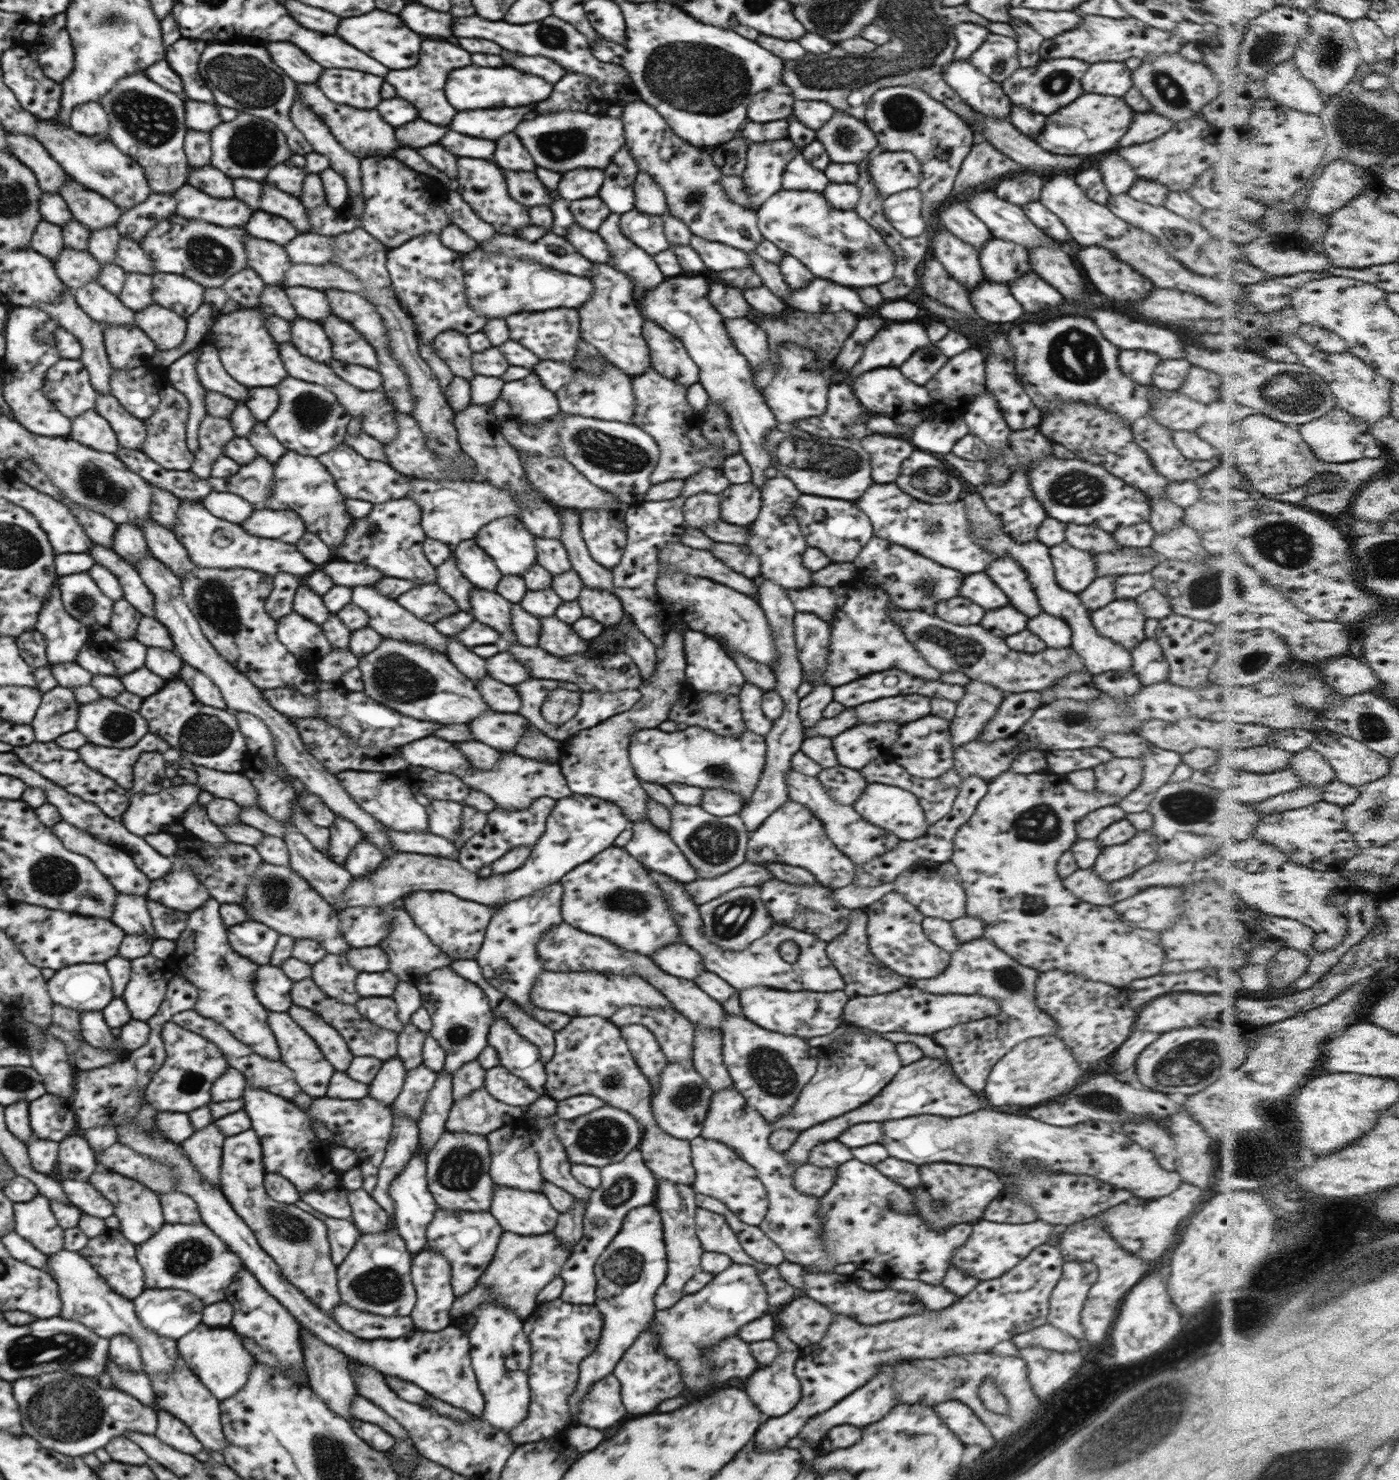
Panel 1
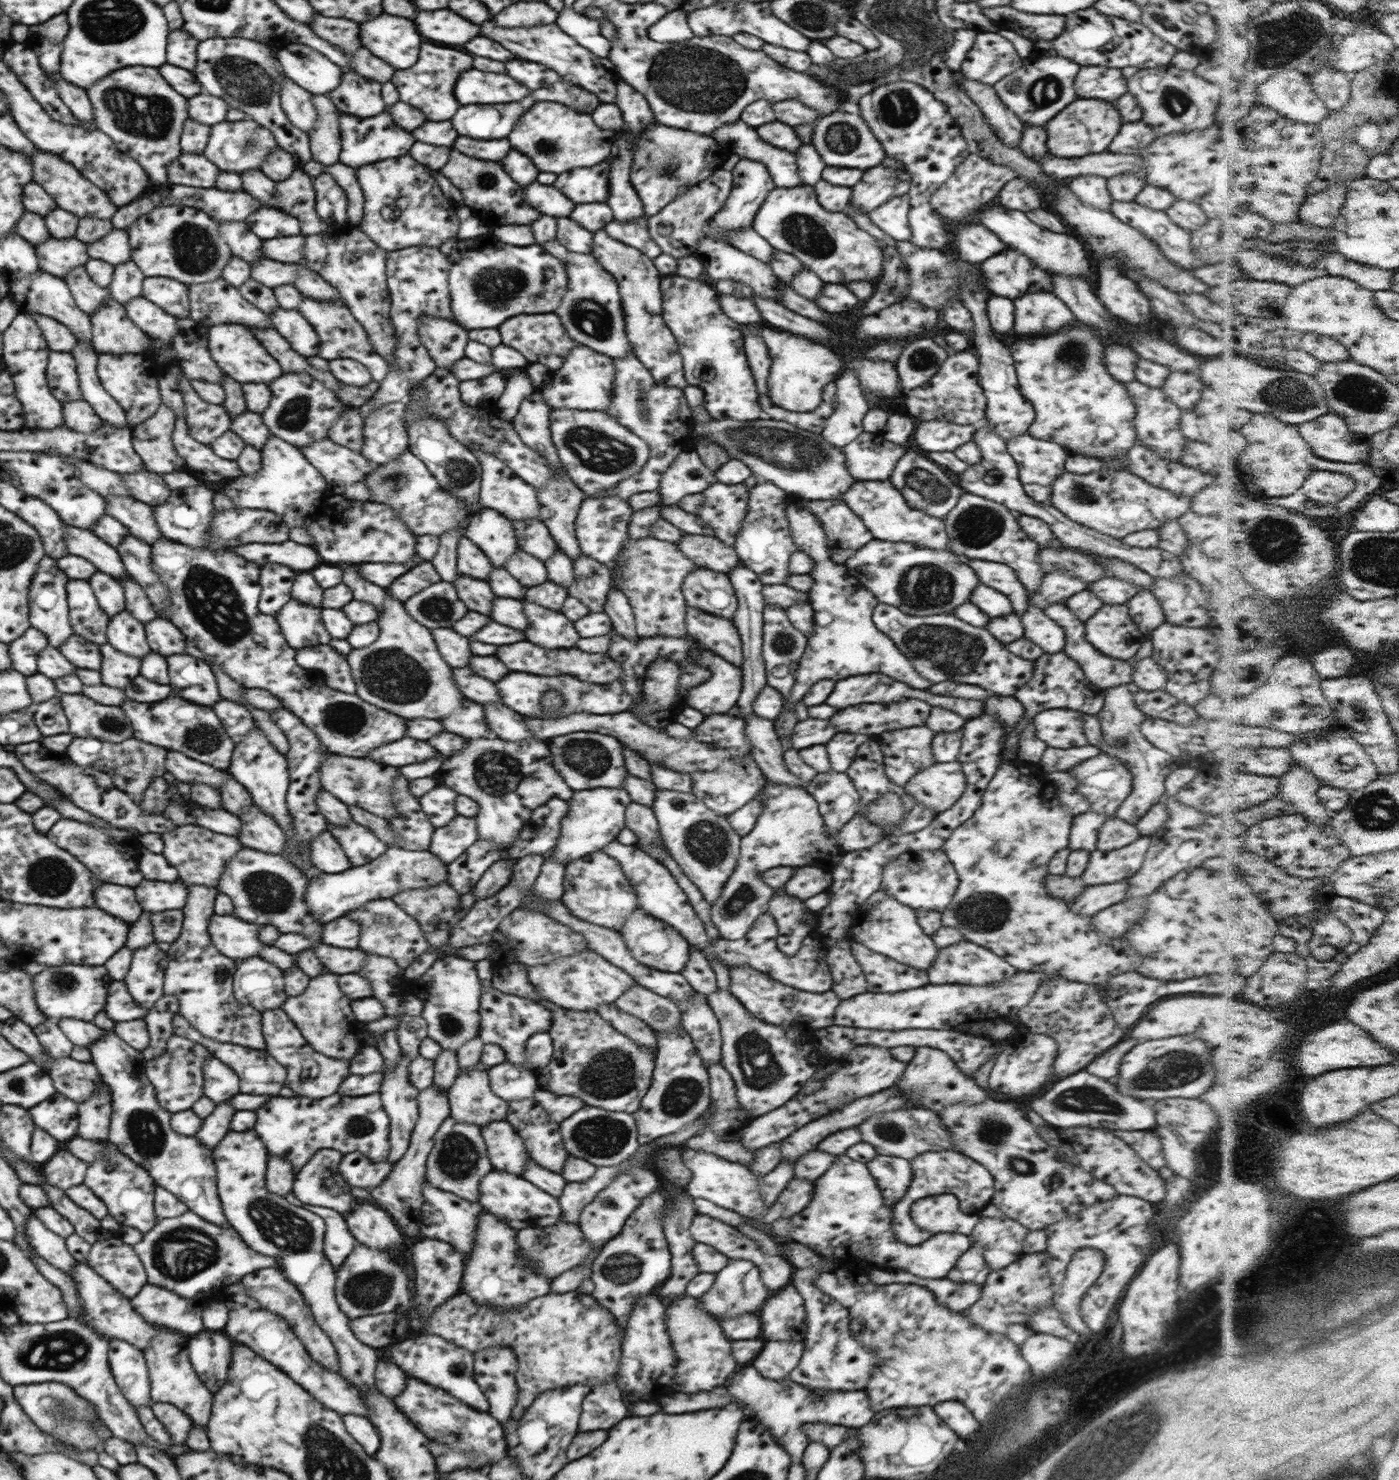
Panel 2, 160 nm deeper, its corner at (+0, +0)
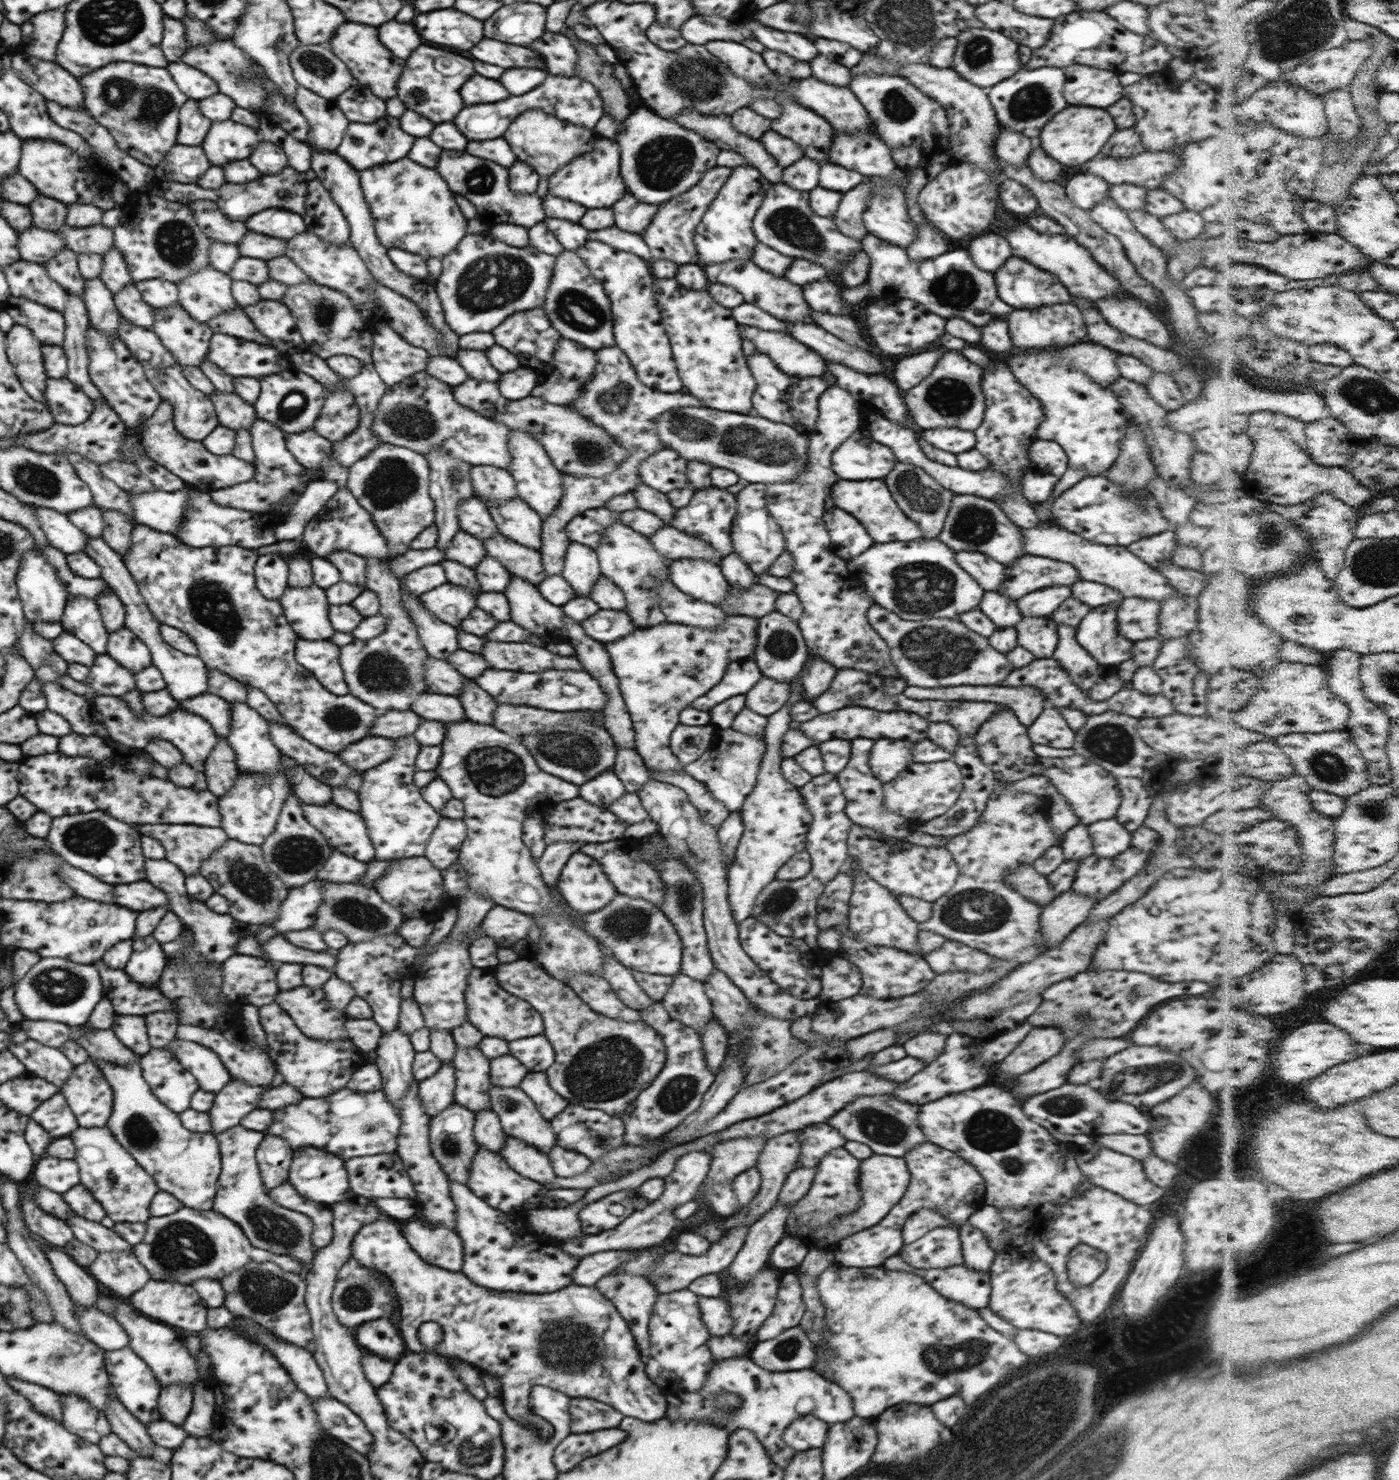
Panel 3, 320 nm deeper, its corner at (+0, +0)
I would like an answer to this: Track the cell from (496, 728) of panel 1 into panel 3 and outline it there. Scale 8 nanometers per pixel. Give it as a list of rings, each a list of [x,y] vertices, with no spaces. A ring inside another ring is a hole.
[[[426,693],[418,696],[411,706],[411,711],[421,716],[422,719],[435,720],[442,724],[468,719],[457,696],[439,693]]]

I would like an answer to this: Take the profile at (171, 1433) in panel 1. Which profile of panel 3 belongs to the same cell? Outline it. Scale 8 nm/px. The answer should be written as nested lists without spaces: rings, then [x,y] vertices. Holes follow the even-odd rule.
[[[174,1384],[161,1387],[158,1408],[161,1418],[172,1424],[182,1425],[193,1405],[191,1386]]]

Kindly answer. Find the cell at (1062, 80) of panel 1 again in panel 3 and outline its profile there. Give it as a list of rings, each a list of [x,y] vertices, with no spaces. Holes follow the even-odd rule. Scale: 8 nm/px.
[[[1038,68],[1038,70],[1020,70],[1018,74],[1002,80],[998,84],[986,89],[988,98],[994,107],[1001,126],[1008,130],[1021,132],[1028,138],[1040,134],[1040,128],[1060,110],[1068,106],[1062,96],[1064,88],[1064,70],[1062,68]]]

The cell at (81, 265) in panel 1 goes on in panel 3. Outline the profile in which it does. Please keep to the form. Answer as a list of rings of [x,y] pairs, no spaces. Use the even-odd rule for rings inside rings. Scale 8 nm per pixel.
[[[28,228],[17,232],[16,243],[22,260],[44,264],[58,251],[66,249],[65,242],[56,232],[36,228]]]

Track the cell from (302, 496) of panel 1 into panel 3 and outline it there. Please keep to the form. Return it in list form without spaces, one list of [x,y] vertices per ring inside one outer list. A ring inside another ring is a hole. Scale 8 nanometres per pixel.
[[[260,419],[254,420],[254,424],[249,428],[249,433],[252,437],[252,446],[255,452],[254,478],[247,480],[242,485],[210,491],[212,500],[223,507],[260,513],[270,513],[271,506],[282,501],[295,503],[310,480],[303,474],[304,466],[287,449],[285,433],[274,424]]]

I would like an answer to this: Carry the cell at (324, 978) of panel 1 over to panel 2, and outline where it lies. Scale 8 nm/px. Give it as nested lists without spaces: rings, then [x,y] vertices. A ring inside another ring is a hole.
[[[323,971],[320,976],[309,980],[301,995],[287,997],[281,1007],[314,1050],[330,1058],[349,1061],[360,1050],[356,1033],[358,1024],[351,1009],[352,1000],[340,990],[339,976]]]

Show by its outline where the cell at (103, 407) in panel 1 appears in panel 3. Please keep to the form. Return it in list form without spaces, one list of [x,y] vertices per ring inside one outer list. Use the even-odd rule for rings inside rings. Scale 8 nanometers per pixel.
[[[68,296],[63,312],[65,339],[61,344],[67,356],[66,378],[86,393],[92,400],[104,399],[89,375],[89,358],[86,350],[87,328],[90,319],[84,301],[78,296]]]

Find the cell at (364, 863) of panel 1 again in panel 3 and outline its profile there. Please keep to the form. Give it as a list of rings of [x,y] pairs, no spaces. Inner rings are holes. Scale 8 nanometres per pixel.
[[[300,803],[306,820],[317,828],[338,852],[369,863],[375,858],[375,850],[370,840],[364,819],[351,810],[336,803],[324,806]]]

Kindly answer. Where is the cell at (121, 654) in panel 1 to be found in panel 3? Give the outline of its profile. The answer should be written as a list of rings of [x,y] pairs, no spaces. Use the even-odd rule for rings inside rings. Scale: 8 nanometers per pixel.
[[[107,653],[97,656],[90,667],[88,682],[98,695],[121,697],[126,692],[136,690],[134,674],[120,667]]]

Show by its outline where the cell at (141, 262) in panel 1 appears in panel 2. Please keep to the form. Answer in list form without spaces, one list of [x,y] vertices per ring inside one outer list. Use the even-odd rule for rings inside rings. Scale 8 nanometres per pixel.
[[[112,229],[105,237],[87,244],[90,259],[98,259],[117,265],[131,260],[128,234],[122,229]]]

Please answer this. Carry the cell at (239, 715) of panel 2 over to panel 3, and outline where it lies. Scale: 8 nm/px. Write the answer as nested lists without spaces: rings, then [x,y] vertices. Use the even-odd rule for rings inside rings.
[[[204,692],[190,700],[182,700],[179,707],[185,708],[207,720],[220,738],[226,738],[230,732],[230,711],[232,704],[211,693]]]

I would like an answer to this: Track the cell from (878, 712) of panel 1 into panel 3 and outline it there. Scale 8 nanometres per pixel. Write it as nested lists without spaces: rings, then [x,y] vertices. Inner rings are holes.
[[[848,706],[834,712],[820,713],[812,720],[801,722],[798,729],[817,745],[832,739],[840,738],[851,741],[858,737],[873,741],[880,740],[880,738],[894,738],[894,740],[904,738],[904,740],[920,742],[926,738],[924,736],[926,728],[928,728],[928,722],[924,718],[920,718],[918,714],[912,714],[912,712],[878,712],[878,710],[862,708],[862,706]]]

